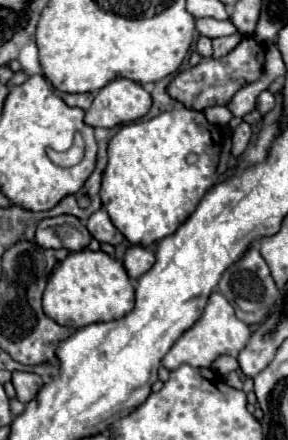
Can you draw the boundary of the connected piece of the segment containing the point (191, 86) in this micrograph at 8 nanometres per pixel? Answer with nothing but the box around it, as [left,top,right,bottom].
[167,36,265,112]

